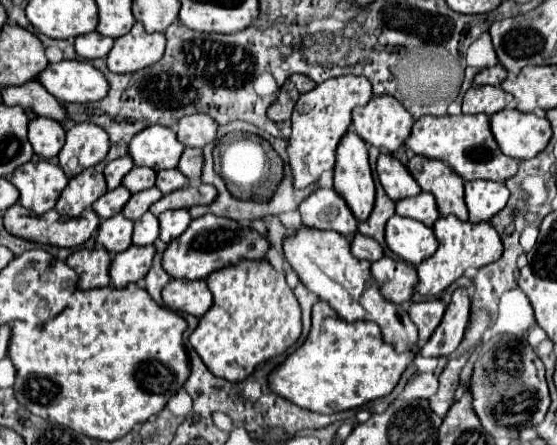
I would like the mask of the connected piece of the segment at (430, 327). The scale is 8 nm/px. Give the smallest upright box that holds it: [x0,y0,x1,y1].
[409,299,447,347]

